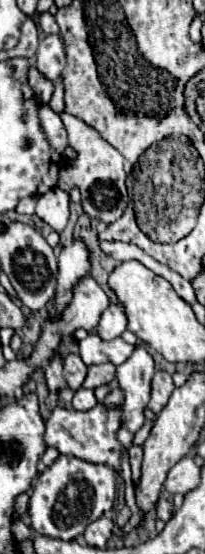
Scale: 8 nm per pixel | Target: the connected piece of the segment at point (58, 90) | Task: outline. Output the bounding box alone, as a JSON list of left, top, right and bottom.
[49,78,65,112]

